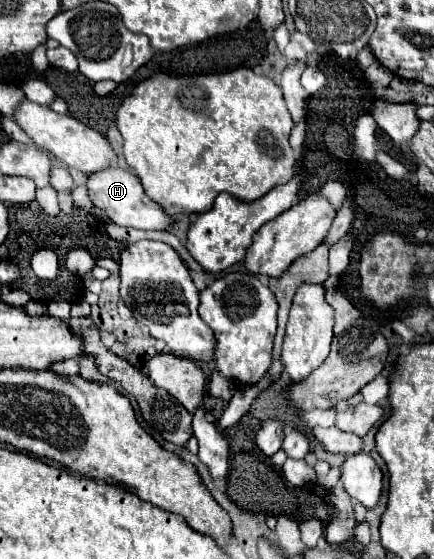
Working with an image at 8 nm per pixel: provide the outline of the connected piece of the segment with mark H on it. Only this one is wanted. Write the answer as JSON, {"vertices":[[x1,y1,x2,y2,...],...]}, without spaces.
{"vertices":[[122,168,102,170,98,174,92,174,88,178,86,186,90,190,90,198,92,198,94,206,106,210,110,220,120,224,120,226,130,226,130,228,138,228,138,230,166,232,176,224,176,220,158,202,154,202,146,196,146,192,142,188,142,182,136,178,136,174,132,174,128,170,122,170]]}

